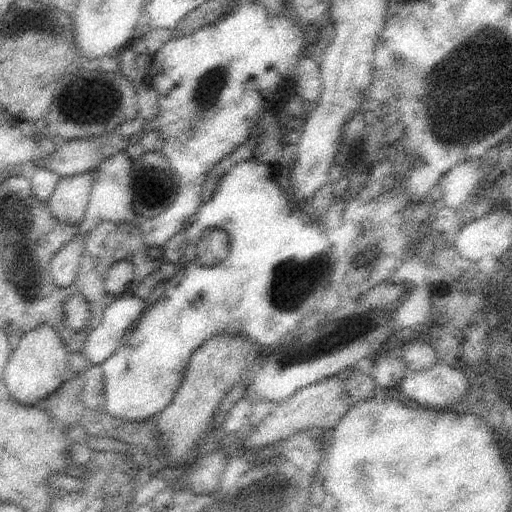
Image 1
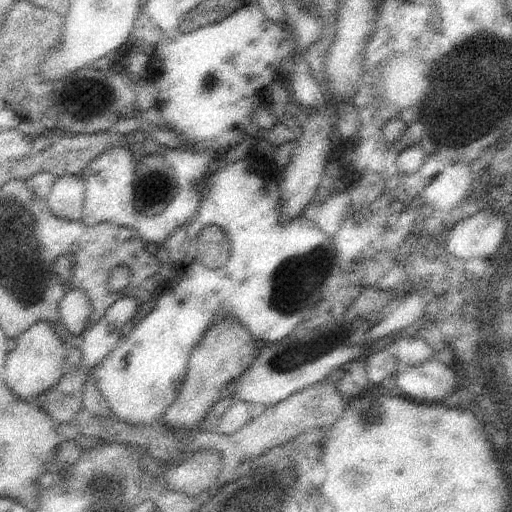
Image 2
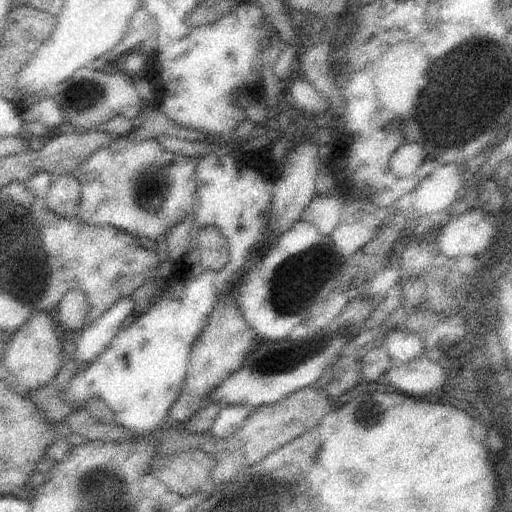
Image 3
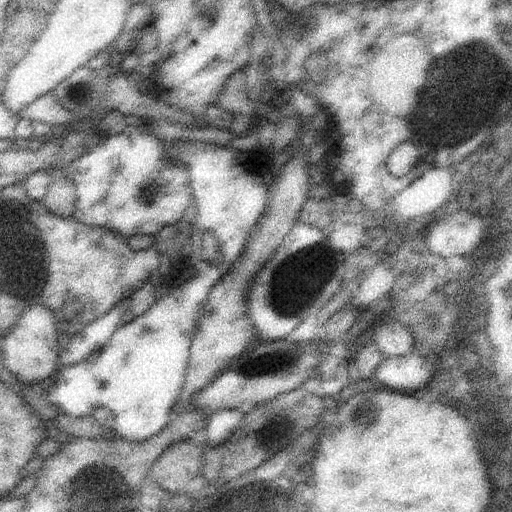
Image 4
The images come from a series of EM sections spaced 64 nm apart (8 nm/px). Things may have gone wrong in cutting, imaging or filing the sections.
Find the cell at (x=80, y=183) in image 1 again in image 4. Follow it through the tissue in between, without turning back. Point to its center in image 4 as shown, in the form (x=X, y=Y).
(x=61, y=199)

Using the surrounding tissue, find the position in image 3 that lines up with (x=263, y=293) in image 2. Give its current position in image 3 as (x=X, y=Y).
(x=263, y=293)

